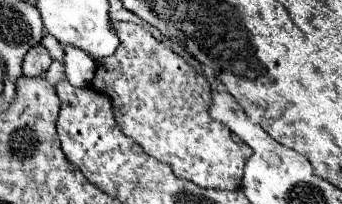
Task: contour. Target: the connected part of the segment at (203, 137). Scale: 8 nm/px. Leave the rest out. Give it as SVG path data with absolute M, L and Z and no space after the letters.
M110 20L110 26L114 26L114 34L118 34L120 46L118 52L114 52L112 56L96 60L96 72L90 86L112 102L114 118L122 132L136 140L152 158L168 164L178 178L190 180L202 188L240 188L244 164L248 162L252 150L246 144L238 144L226 126L210 118L208 110L212 88L208 80L190 64L186 64L178 54L174 54L164 42L156 40L146 28L132 22L114 20Z

